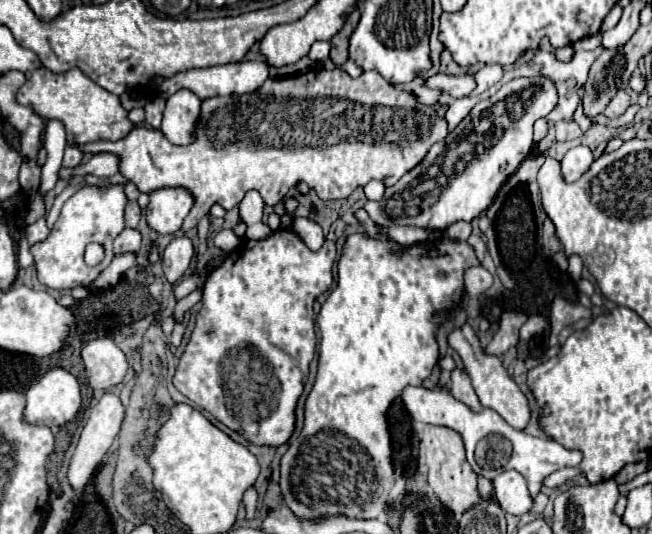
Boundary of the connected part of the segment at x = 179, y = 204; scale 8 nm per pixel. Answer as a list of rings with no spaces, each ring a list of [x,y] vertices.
[[[183,187],[157,189],[149,193],[147,223],[159,233],[177,233],[191,207],[193,207],[191,191]]]

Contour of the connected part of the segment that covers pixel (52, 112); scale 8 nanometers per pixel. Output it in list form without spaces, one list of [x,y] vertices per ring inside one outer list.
[[[43,67],[35,69],[31,77],[25,81],[25,85],[19,89],[17,103],[33,107],[33,111],[47,121],[57,119],[65,125],[67,140],[62,161],[65,167],[77,167],[81,163],[81,160],[76,160],[76,154],[68,154],[68,145],[85,145],[97,139],[117,141],[121,137],[127,137],[133,129],[133,123],[127,119],[127,111],[121,107],[119,97],[99,87],[79,69],[71,69],[59,75],[49,73]]]

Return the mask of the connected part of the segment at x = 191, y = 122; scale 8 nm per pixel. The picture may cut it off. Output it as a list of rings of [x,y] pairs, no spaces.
[[[187,89],[167,99],[161,131],[175,145],[191,145],[195,141],[197,121],[201,115],[201,99]]]

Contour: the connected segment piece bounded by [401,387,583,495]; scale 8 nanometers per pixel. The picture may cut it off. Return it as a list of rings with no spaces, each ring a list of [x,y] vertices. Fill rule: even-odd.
[[[405,387],[401,391],[401,401],[403,401],[405,411],[409,413],[409,417],[413,421],[431,423],[431,425],[445,425],[445,427],[451,427],[457,433],[461,433],[465,449],[467,449],[467,461],[473,465],[473,471],[477,475],[493,479],[505,469],[517,469],[527,479],[533,495],[539,493],[539,489],[543,485],[543,479],[547,475],[551,475],[553,471],[565,469],[565,467],[575,467],[583,459],[583,453],[579,449],[565,449],[557,441],[531,437],[525,431],[517,431],[499,413],[495,413],[493,409],[483,409],[481,413],[473,413],[467,405],[457,401],[451,393],[445,393],[445,391],[439,391],[439,389]],[[485,437],[487,437],[487,453],[483,455],[485,459],[481,459],[481,461],[485,461],[485,465],[491,465],[491,467],[479,465],[479,459],[477,459],[477,445]]]

